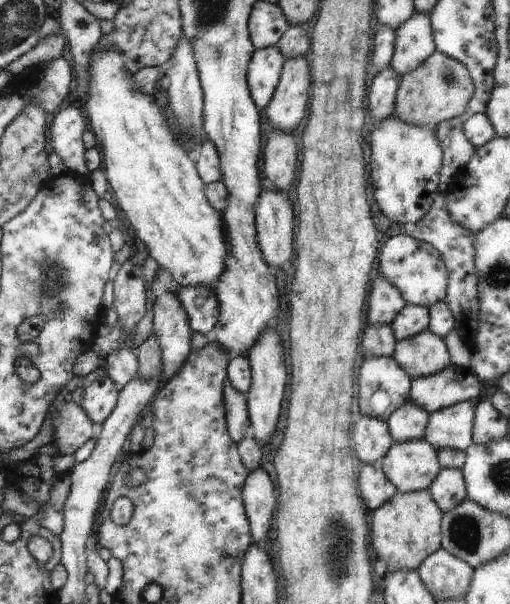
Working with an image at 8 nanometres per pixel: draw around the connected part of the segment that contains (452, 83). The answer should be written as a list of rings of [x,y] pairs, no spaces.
[[[436,51],[423,64],[401,76],[393,115],[410,124],[436,128],[445,120],[467,113],[473,90],[474,84],[467,68],[459,60]]]

